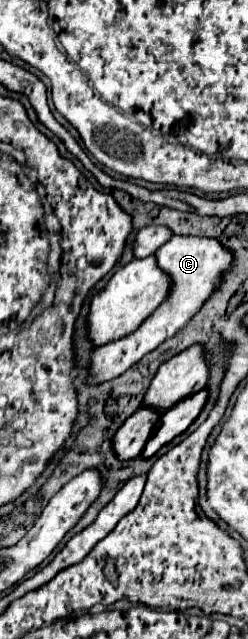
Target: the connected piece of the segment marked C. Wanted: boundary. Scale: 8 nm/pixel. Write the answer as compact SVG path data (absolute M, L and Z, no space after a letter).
M172 236L172 240L160 246L154 256L156 256L158 268L166 272L172 280L166 300L138 326L136 332L120 340L108 342L104 346L98 346L90 354L90 366L88 366L88 378L86 378L88 386L102 384L124 374L130 368L130 364L136 364L144 354L158 348L168 336L174 336L200 310L204 300L216 290L220 276L224 274L224 270L228 270L232 262L232 254L226 248L222 248L218 240L196 238L196 236L186 236L186 238Z

